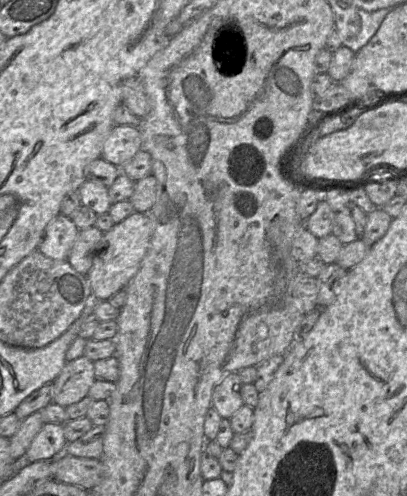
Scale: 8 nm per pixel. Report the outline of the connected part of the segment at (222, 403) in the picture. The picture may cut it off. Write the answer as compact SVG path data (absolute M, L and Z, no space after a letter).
M237 372L225 375L214 387L212 407L224 419L230 419L243 405L240 389L243 382Z

